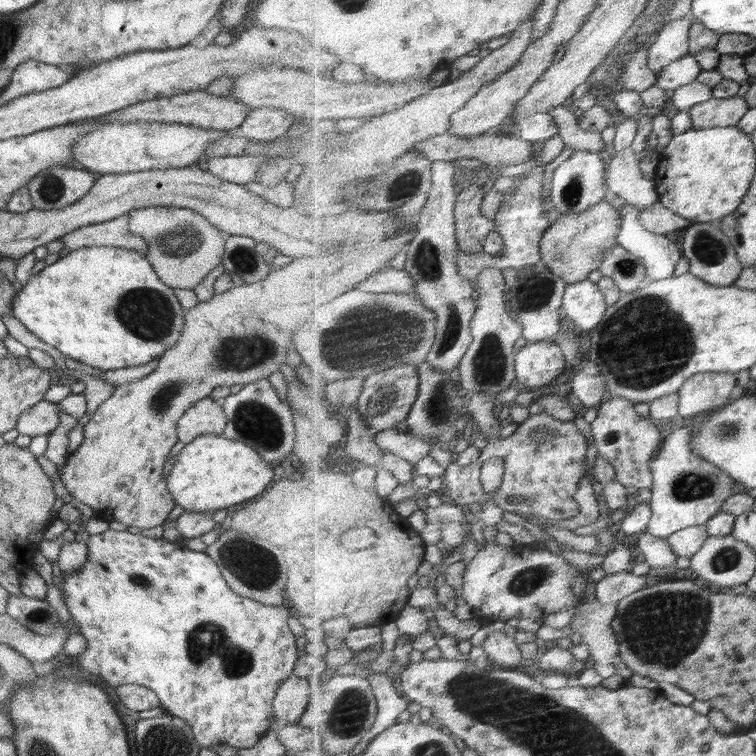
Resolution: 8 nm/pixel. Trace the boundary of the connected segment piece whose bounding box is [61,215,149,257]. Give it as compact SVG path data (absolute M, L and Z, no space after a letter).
M122 215L106 222L87 224L65 234L61 240L68 250L84 246L114 246L139 252L146 256L149 246L143 238L130 232L129 216Z

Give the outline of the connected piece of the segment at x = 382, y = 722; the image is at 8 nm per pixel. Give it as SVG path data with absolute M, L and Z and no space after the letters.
M369 673L375 695L379 700L380 710L375 727L371 733L353 750L362 754L368 750L370 743L387 728L394 726L398 718L410 708L410 699L394 687L394 680L384 673Z

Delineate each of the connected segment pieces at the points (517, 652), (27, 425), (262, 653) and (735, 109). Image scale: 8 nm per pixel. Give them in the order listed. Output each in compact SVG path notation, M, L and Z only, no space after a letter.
M504 629L488 633L481 645L494 666L510 669L525 664L518 642L514 636L511 637L504 633Z
M44 400L37 402L22 411L15 428L20 434L27 434L31 438L47 436L60 424L58 409L60 410L56 403Z
M104 530L95 536L84 536L87 543L87 561L74 572L64 573L62 591L68 612L71 614L77 631L87 640L84 652L75 655L72 668L80 668L88 676L80 676L82 680L90 680L90 676L100 676L98 682L108 686L122 686L123 684L139 684L153 690L158 697L160 707L167 714L181 718L192 727L194 738L201 748L209 748L214 744L228 744L232 748L250 748L254 746L267 732L273 716L273 698L276 696L279 684L293 675L297 658L300 655L301 640L297 636L288 603L270 607L240 596L232 592L227 586L218 565L205 553L190 550L181 541L172 543L164 537L149 538L142 533L133 534L127 530Z
M745 96L716 98L694 106L692 113L695 129L739 126L751 107Z

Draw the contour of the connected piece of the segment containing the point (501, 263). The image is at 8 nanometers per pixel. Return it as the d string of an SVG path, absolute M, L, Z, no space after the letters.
M544 165L528 171L527 179L524 179L514 192L504 194L494 188L488 191L488 198L484 198L484 214L488 214L488 218L497 217L497 230L504 237L505 245L503 251L498 254L488 252L468 254L460 246L457 262L460 272L476 283L476 286L480 275L489 268L508 270L512 267L521 270L542 264L542 241L557 218L557 213L548 213L544 204L544 172L546 172Z

